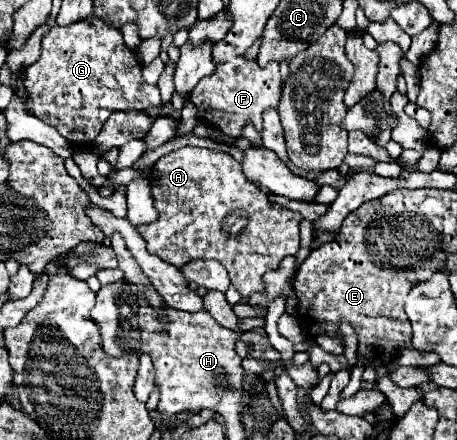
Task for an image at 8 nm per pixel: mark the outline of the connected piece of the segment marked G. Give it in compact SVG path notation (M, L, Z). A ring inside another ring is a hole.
M95 16L71 26L51 28L43 36L41 46L41 58L23 70L29 108L77 146L91 144L111 112L147 110L161 104L159 88L143 82L137 54L125 46L123 34Z

